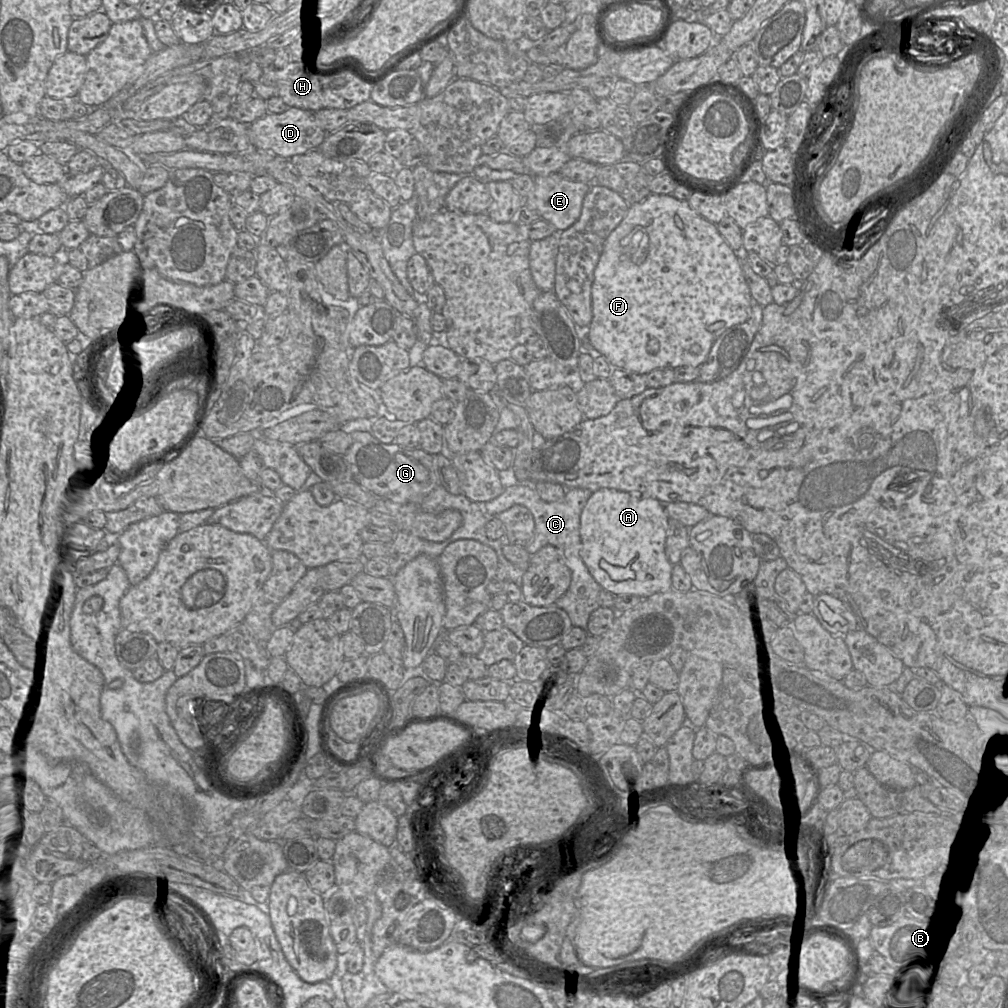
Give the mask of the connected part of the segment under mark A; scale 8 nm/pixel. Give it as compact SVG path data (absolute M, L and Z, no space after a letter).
M615 489L593 491L580 518L580 556L608 593L650 597L672 590L672 565L665 553L669 517L665 504L641 493Z

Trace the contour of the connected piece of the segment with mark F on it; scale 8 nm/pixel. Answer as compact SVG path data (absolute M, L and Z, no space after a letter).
M650 194L643 201L631 205L622 222L608 236L594 271L591 300L593 318L584 331L585 339L616 369L637 374L647 374L657 369L682 366L699 368L707 360L714 342L721 334L731 327L744 323L749 318L752 301L754 301L742 272L740 259L719 233L717 224L699 215L687 201L681 201L672 195L664 194Z

